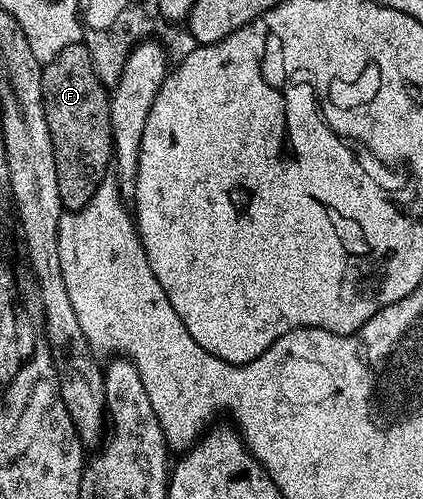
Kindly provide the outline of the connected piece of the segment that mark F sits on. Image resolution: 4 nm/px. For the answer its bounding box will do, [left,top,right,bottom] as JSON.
[40,43,114,211]

